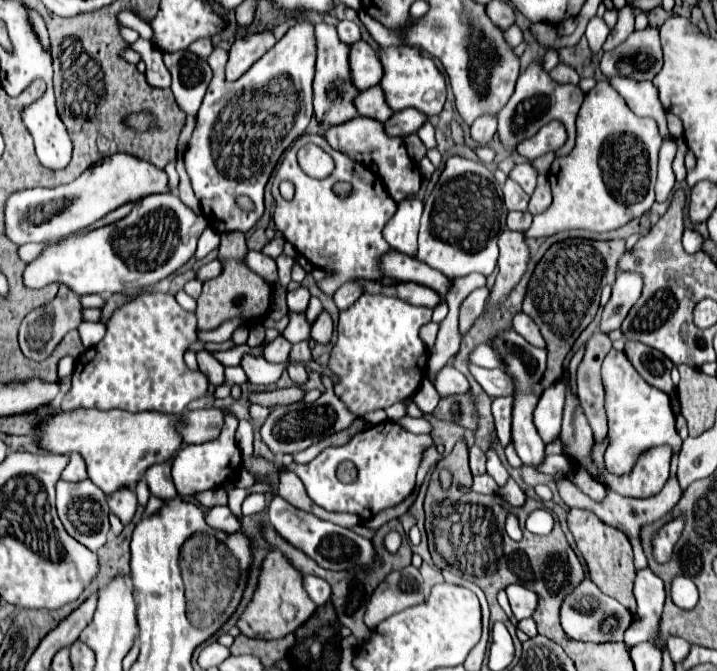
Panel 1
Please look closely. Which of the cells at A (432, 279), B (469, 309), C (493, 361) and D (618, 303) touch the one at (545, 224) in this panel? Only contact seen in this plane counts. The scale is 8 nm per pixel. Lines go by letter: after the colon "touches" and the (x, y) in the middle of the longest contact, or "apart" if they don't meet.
A: apart
B: apart
C: apart
D: apart

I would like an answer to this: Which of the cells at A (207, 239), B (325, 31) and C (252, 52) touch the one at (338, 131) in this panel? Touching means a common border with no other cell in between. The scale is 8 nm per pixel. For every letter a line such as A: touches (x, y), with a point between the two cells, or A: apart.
A: apart
B: touches (341, 122)
C: apart

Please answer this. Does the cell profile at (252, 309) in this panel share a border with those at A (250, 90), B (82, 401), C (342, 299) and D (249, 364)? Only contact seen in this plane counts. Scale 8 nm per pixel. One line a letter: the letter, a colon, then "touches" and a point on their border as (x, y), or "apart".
A: touches (233, 231)
B: touches (196, 319)
C: apart
D: apart

